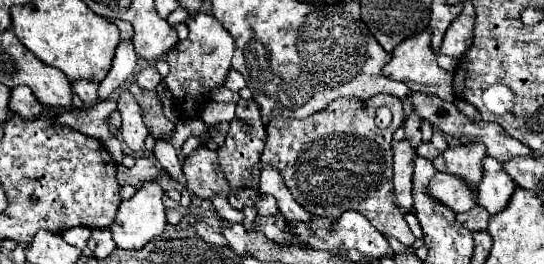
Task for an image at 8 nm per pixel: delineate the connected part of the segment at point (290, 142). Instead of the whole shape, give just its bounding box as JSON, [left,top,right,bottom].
[245,95,415,247]

